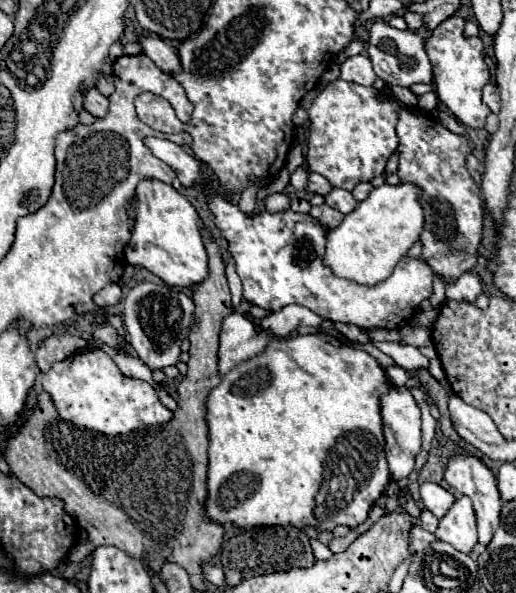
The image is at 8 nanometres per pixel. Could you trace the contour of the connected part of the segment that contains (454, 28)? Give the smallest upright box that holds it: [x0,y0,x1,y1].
[425,16,491,128]

